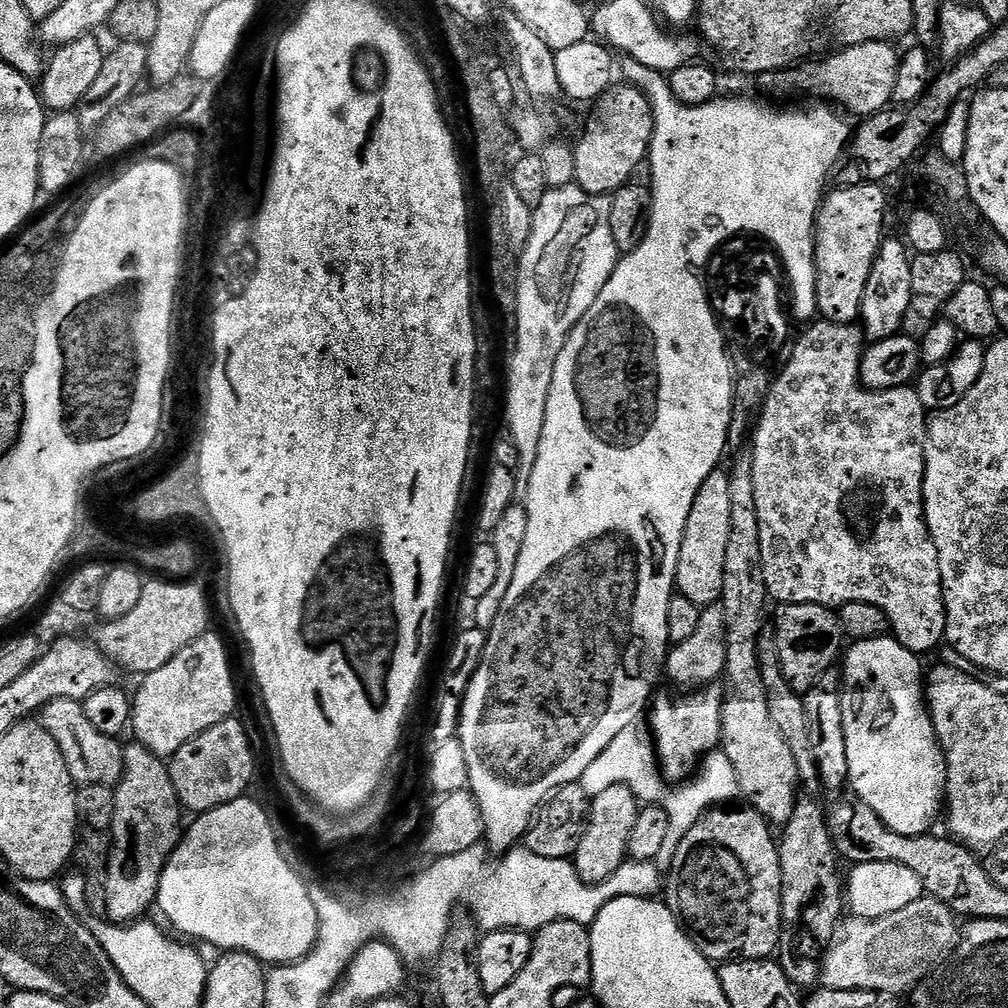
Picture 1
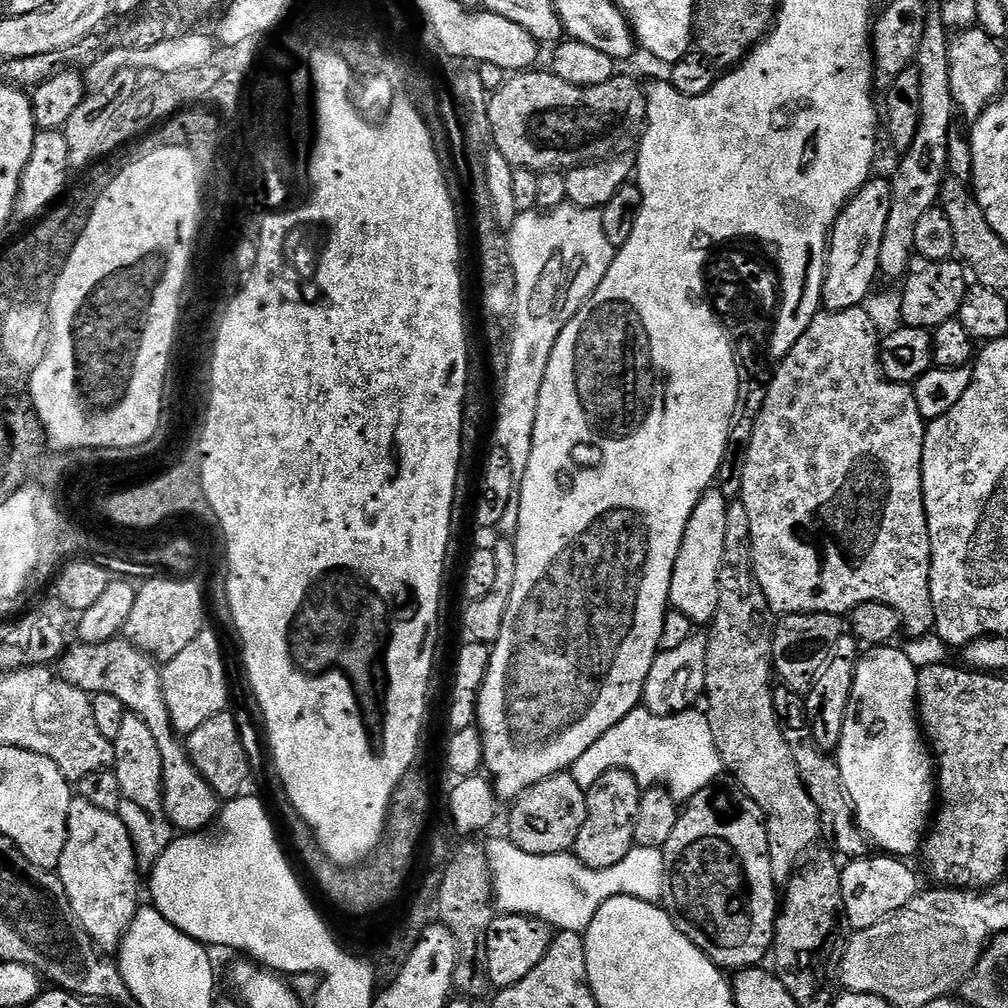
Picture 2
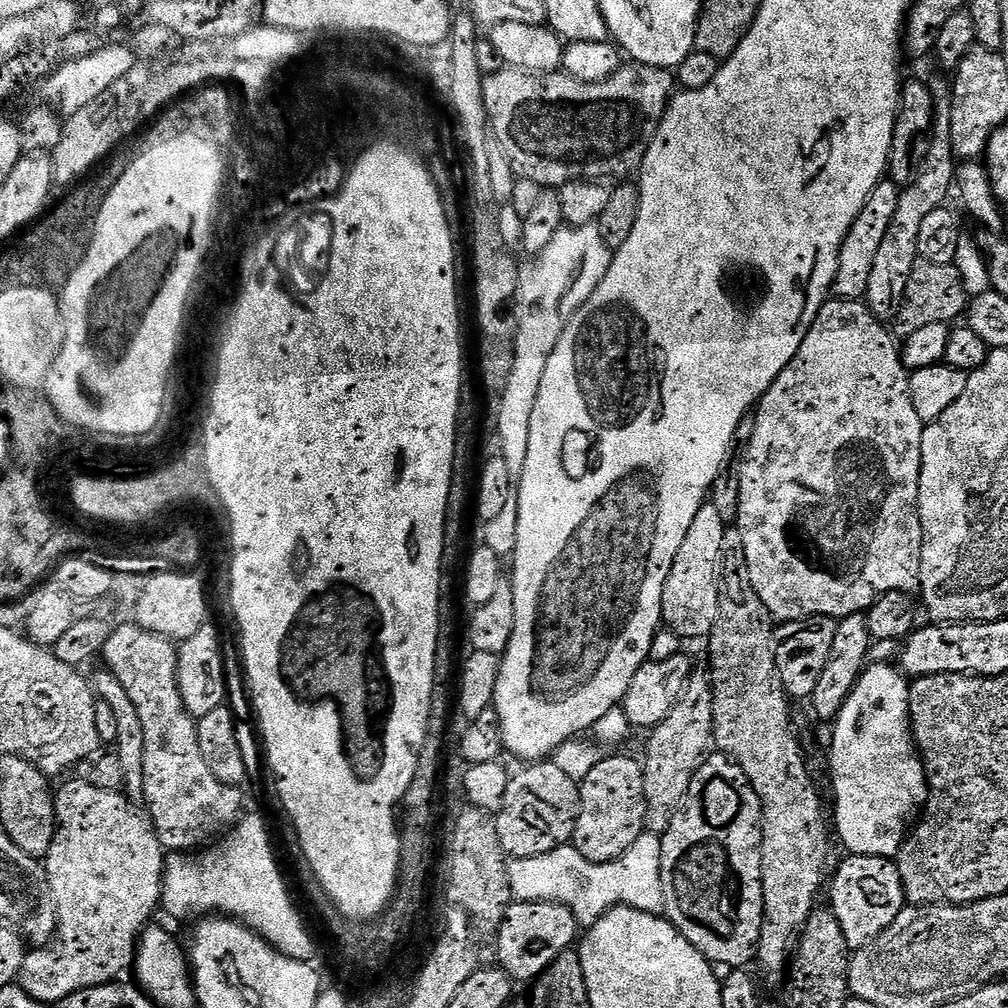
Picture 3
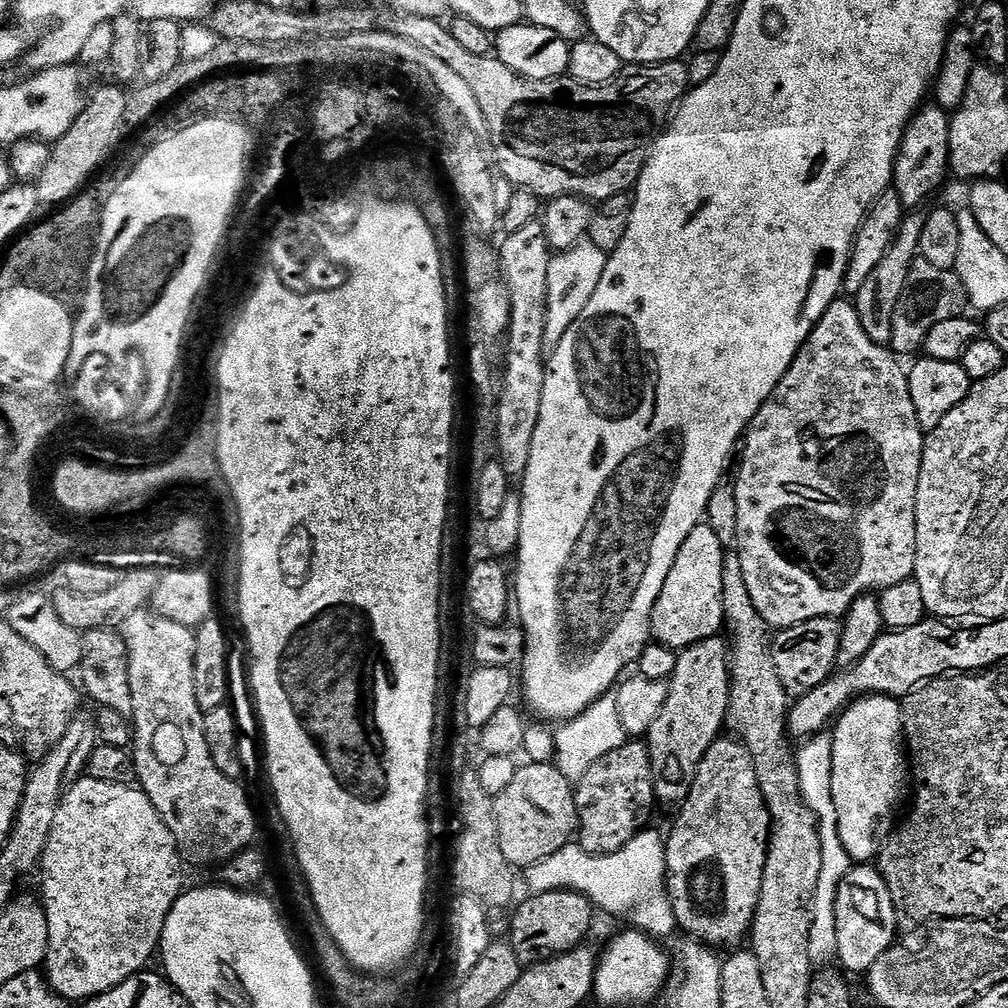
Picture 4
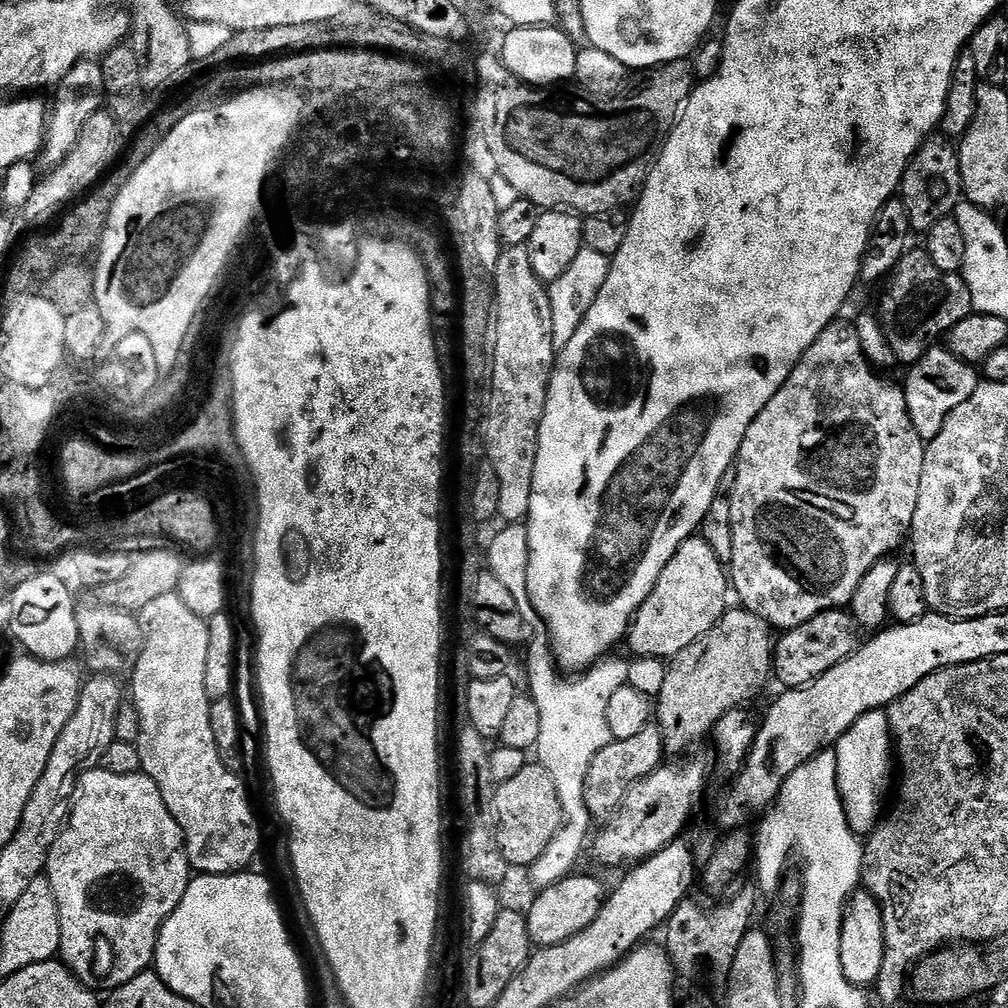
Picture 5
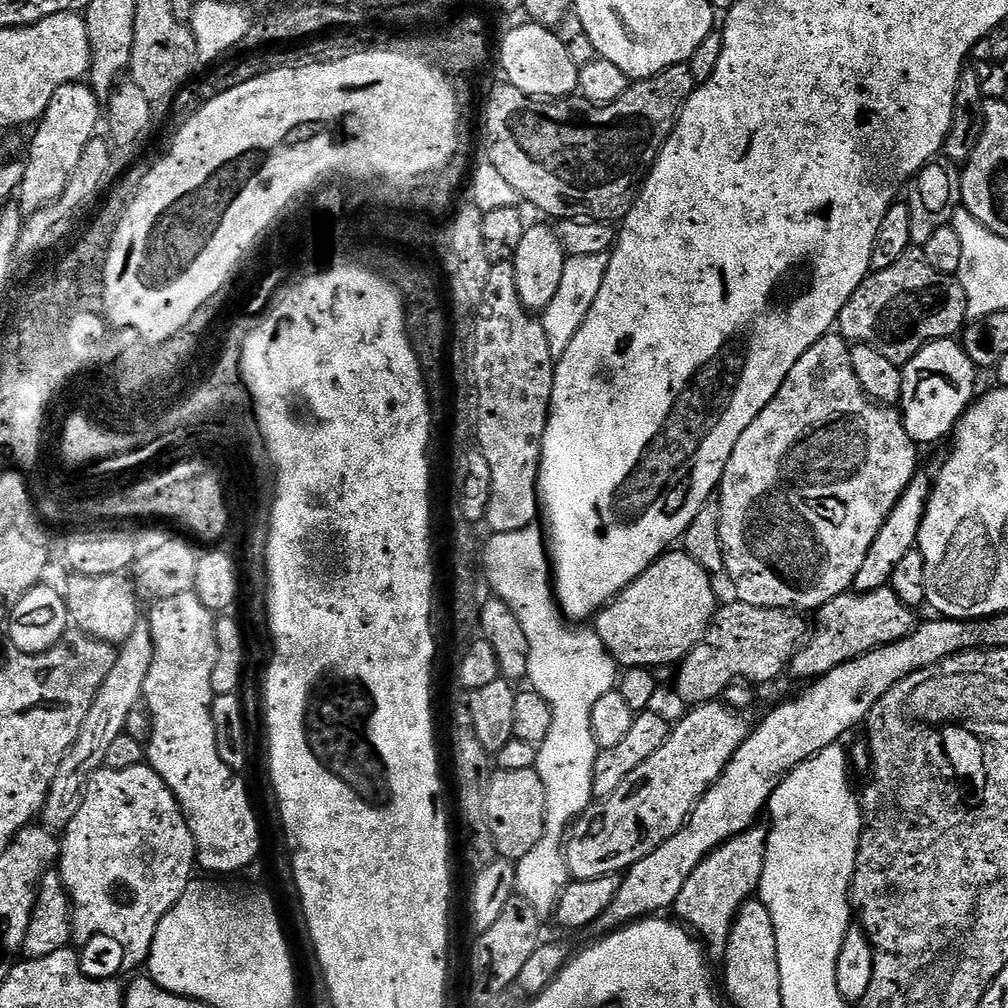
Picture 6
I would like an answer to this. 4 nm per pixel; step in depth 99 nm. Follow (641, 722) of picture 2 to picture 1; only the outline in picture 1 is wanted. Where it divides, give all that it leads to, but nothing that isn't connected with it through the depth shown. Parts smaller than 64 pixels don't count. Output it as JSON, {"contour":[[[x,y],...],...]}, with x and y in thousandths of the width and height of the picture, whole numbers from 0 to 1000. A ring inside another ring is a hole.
{"contour":[[[633,716],[626,718],[610,730],[609,734],[597,744],[597,748],[581,762],[574,778],[581,785],[584,793],[593,791],[608,779],[619,778],[636,799],[658,800],[665,812],[665,823],[661,823],[661,835],[657,835],[657,843],[649,854],[651,860],[656,863],[667,860],[667,852],[673,843],[673,835],[677,835],[685,819],[693,815],[699,806],[711,800],[721,799],[729,795],[726,793],[734,790],[732,768],[728,768],[728,760],[724,760],[724,752],[720,752],[716,744],[703,746],[686,772],[672,778],[662,775],[655,764],[646,727],[640,719],[637,721],[637,718]]]}

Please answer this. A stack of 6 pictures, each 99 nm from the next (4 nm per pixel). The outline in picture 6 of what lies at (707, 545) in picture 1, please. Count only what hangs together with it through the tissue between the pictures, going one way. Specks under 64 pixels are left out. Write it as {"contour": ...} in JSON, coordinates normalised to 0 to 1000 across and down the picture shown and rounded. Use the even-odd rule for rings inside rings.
{"contour":[[[660,548],[628,579],[623,579],[591,609],[589,622],[593,633],[597,633],[601,645],[611,654],[612,660],[619,663],[655,665],[658,659],[674,660],[683,646],[701,629],[710,612],[712,598],[710,599],[710,587],[706,584],[706,575],[707,568],[696,565],[694,559],[684,548]]]}

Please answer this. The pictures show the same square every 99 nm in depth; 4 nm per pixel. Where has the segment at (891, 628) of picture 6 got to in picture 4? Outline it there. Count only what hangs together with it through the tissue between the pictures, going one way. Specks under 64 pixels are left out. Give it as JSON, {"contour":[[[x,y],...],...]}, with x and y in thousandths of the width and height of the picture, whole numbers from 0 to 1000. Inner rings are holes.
{"contour":[[[816,611],[769,628],[766,637],[768,665],[772,665],[772,673],[776,673],[776,681],[783,691],[799,690],[804,685],[818,679],[821,672],[830,666],[833,621],[834,616],[830,612]]]}

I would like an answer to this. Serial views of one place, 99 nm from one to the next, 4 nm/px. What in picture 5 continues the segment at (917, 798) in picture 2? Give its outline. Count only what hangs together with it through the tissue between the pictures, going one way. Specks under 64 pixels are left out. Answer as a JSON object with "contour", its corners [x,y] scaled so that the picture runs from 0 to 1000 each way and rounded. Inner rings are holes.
{"contour":[[[880,705],[855,708],[839,728],[827,739],[831,756],[831,784],[842,819],[857,831],[866,824],[875,810],[875,796],[881,786],[881,773],[887,770],[887,739],[881,723]]]}

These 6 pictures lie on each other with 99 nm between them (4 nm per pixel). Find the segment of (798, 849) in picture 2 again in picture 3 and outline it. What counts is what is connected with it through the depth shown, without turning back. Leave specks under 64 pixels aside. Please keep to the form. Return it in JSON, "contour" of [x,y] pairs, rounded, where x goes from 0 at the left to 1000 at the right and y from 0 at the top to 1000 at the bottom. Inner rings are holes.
{"contour":[[[726,542],[719,543],[718,545],[718,553],[716,554],[716,558],[714,559],[714,608],[712,609],[712,617],[708,621],[708,625],[706,626],[706,630],[701,632],[700,639],[702,639],[702,651],[706,654],[706,667],[704,666],[704,678],[706,681],[706,699],[708,700],[708,716],[706,717],[706,728],[708,731],[708,738],[711,743],[715,747],[718,747],[723,752],[725,752],[728,756],[732,758],[740,766],[740,770],[744,774],[744,779],[747,780],[748,786],[752,788],[752,792],[754,793],[754,799],[758,801],[758,830],[756,831],[756,887],[758,888],[758,914],[756,915],[756,927],[754,928],[754,938],[750,940],[750,952],[752,956],[755,956],[758,959],[758,968],[763,972],[764,975],[770,976],[774,971],[777,973],[780,968],[780,961],[783,959],[786,945],[790,942],[790,938],[794,935],[794,927],[798,924],[798,920],[800,919],[800,915],[804,910],[806,910],[808,902],[811,900],[810,897],[810,888],[813,885],[813,880],[818,880],[819,877],[819,869],[817,873],[817,860],[821,857],[821,821],[823,825],[823,817],[817,814],[817,798],[813,795],[813,790],[810,787],[810,778],[806,775],[806,770],[802,767],[802,758],[798,755],[798,746],[794,743],[794,738],[790,735],[790,726],[786,723],[786,706],[782,703],[782,698],[784,699],[784,691],[781,687],[779,687],[778,682],[776,681],[776,673],[772,669],[772,661],[770,660],[770,641],[768,638],[768,616],[766,610],[764,609],[764,605],[760,605],[760,597],[756,597],[756,593],[752,593],[752,585],[748,585],[748,577],[744,577],[744,562],[740,558],[740,550],[738,549],[737,543],[729,542],[730,544],[726,544]]]}

